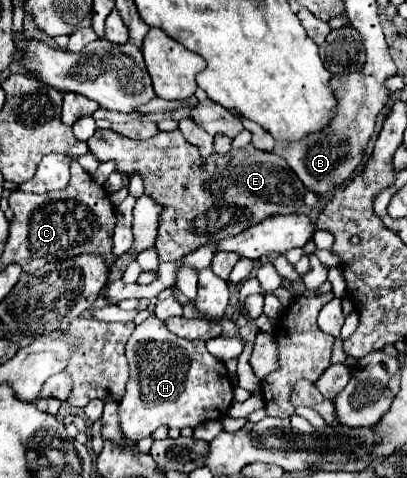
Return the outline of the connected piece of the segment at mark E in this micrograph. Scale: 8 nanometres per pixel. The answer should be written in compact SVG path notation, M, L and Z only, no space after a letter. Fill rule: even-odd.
M95 130L95 134L89 138L89 152L97 158L97 162L115 162L115 170L123 172L125 176L133 176L135 172L143 178L145 194L163 208L159 214L159 236L157 236L157 252L161 262L177 262L183 256L195 252L197 248L223 240L225 236L233 236L237 232L243 232L245 228L251 228L253 224L259 224L261 220L273 216L273 214L293 214L301 212L303 208L303 194L305 186L297 178L297 174L287 166L287 162L269 152L255 150L253 146L245 150L231 150L223 156L211 154L207 162L201 166L199 150L189 144L181 132L159 132L157 136L149 140L131 140L121 134L115 134L113 130Z

